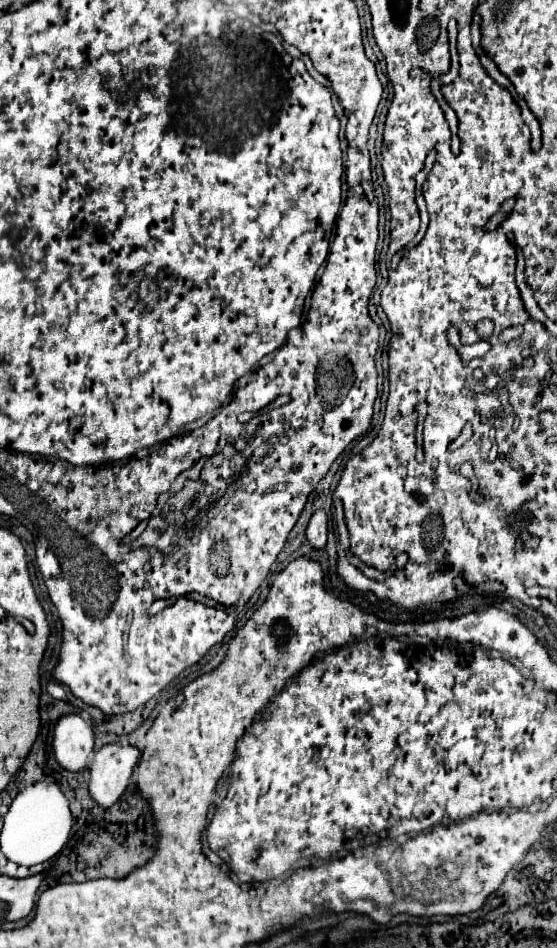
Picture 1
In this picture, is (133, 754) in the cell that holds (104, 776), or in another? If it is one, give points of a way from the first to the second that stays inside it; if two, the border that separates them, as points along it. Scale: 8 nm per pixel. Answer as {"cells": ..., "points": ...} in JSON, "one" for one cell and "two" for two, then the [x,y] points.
{"cells":"one","points":[[110,776]]}

